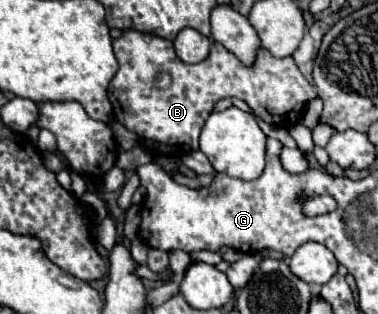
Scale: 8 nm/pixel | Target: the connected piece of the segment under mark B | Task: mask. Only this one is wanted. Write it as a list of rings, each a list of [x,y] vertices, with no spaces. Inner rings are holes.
[[[125,30],[121,38],[113,40],[113,52],[115,58],[119,62],[119,70],[113,76],[111,84],[109,84],[109,102],[113,104],[113,112],[115,118],[127,126],[129,130],[137,132],[139,136],[139,144],[151,152],[153,156],[183,156],[187,152],[193,152],[199,148],[199,132],[207,120],[207,116],[211,114],[211,108],[217,100],[221,98],[239,98],[245,100],[249,104],[249,108],[261,116],[265,122],[275,124],[275,126],[293,126],[299,122],[305,104],[309,100],[313,100],[317,96],[315,88],[303,78],[303,74],[299,72],[297,64],[293,62],[291,56],[287,58],[275,58],[273,54],[269,54],[265,48],[259,50],[257,62],[253,64],[253,68],[243,66],[223,44],[213,44],[209,56],[199,62],[199,64],[185,64],[177,58],[173,44],[165,38],[159,38],[155,34],[145,34],[145,32],[137,32],[137,30]],[[159,72],[169,72],[173,82],[169,90],[157,90],[153,86],[153,78]]]

